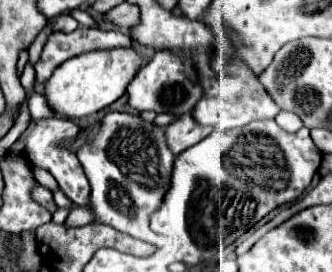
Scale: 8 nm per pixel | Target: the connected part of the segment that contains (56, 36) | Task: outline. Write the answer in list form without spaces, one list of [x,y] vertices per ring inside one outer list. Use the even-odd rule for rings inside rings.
[[[77,28],[69,34],[53,32],[43,46],[39,62],[35,64],[37,82],[45,84],[51,78],[53,70],[73,56],[79,56],[87,50],[117,48],[117,46],[131,46],[131,38],[125,36],[123,32],[97,28]]]

